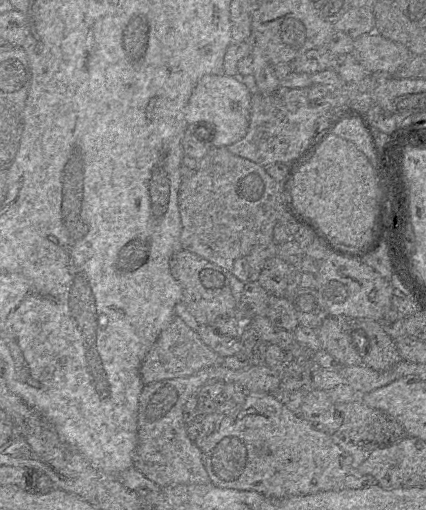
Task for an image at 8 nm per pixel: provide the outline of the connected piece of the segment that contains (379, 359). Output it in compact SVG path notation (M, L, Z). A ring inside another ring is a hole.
M354 320L355 327L365 331L369 345L365 349L363 364L376 371L386 371L402 361L395 340L375 320Z

